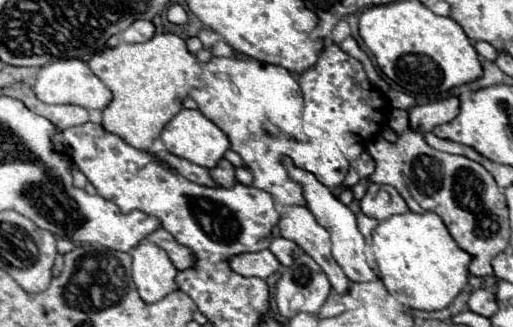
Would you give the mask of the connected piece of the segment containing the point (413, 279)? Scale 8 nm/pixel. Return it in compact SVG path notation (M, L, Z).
M437 213L393 215L373 229L371 251L387 291L409 309L437 311L445 309L467 285L469 263L473 255L463 251L449 235Z

